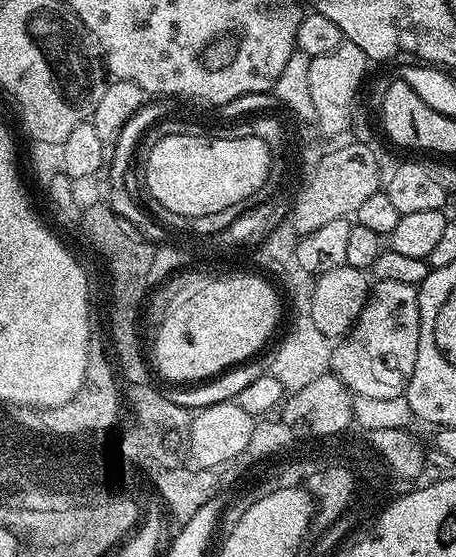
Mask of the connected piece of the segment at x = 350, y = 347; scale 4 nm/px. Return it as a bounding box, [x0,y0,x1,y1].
[331,281,419,399]

